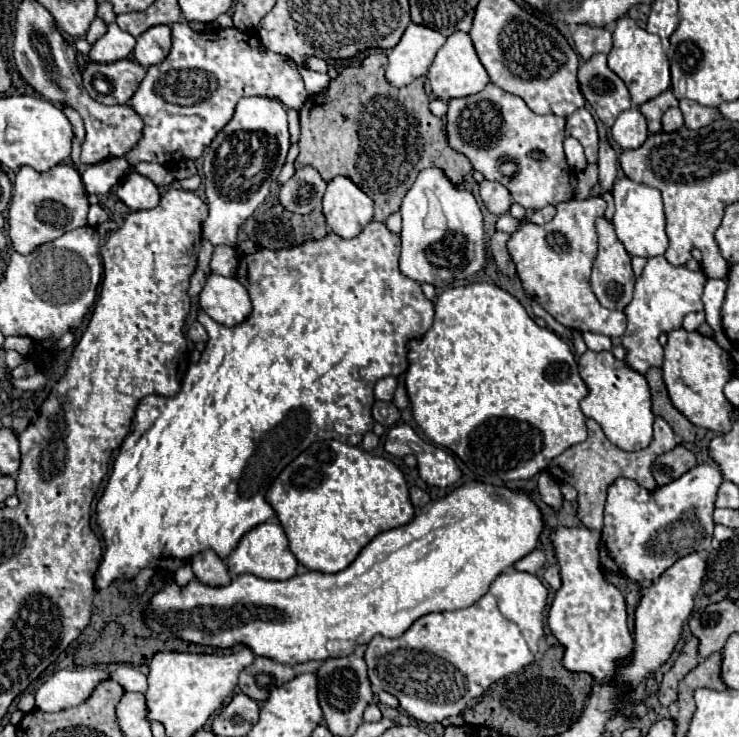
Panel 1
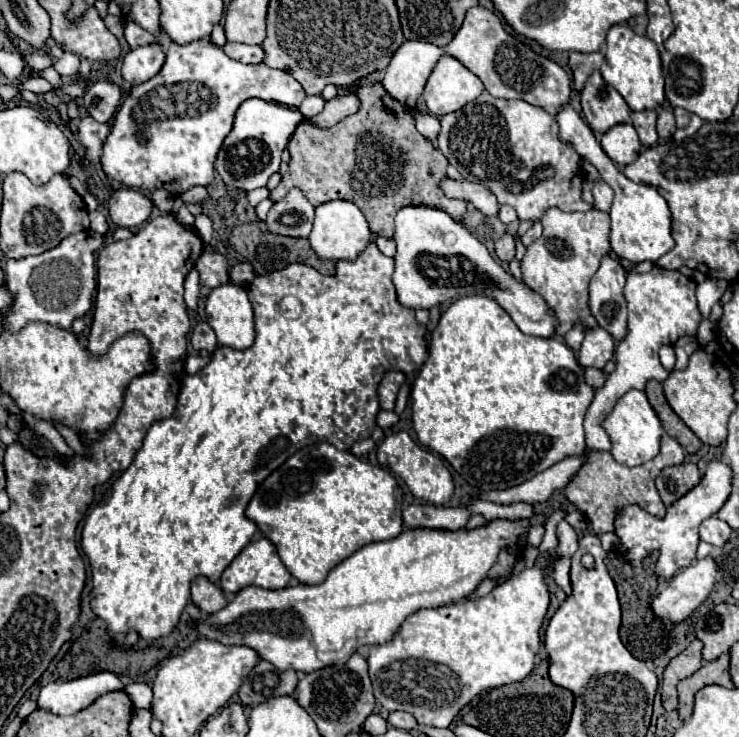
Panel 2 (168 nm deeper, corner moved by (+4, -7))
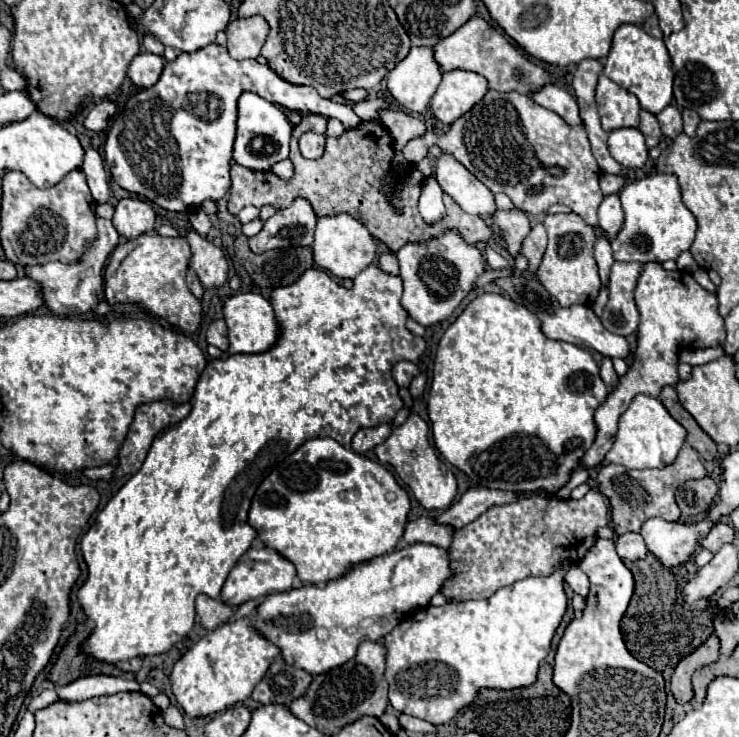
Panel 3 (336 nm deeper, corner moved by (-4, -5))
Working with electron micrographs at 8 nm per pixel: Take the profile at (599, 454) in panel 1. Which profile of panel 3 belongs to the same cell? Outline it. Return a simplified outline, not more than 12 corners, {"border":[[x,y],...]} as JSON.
{"border":[[684,446],[660,470],[616,464],[598,472],[614,532],[638,532],[650,518],[680,520],[674,492],[706,478]]}

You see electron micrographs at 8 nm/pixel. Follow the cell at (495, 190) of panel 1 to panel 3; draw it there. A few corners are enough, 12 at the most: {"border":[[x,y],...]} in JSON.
{"border":[[452,154],[436,180],[464,212],[496,212],[494,194]]}

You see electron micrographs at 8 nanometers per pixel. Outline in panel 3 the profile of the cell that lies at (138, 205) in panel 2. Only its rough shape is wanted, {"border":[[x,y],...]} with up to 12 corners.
{"border":[[146,200],[116,204],[114,228],[126,238],[152,232],[156,214]]}

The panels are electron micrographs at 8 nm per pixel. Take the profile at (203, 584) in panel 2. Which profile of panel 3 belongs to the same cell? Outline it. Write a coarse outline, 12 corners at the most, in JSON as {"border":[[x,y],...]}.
{"border":[[208,596],[196,598],[196,614],[204,630],[230,620],[234,608]]}

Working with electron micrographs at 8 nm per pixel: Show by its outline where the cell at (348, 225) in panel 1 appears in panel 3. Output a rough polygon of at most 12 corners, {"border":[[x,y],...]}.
{"border":[[350,214],[318,218],[314,264],[354,278],[376,242]]}

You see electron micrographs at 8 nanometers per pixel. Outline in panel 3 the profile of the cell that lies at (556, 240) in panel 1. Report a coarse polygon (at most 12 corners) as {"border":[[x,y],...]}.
{"border":[[548,214],[536,274],[562,306],[592,304],[602,286],[598,230]]}

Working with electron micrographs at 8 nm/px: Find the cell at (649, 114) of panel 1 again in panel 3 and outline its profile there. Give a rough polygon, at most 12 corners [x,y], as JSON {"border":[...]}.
{"border":[[640,112],[638,130],[648,148],[658,146],[662,130],[656,116]]}

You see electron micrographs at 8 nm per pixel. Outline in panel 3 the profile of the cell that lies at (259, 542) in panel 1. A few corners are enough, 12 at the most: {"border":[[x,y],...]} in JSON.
{"border":[[250,548],[228,574],[222,602],[292,588],[296,568],[270,548]]}

